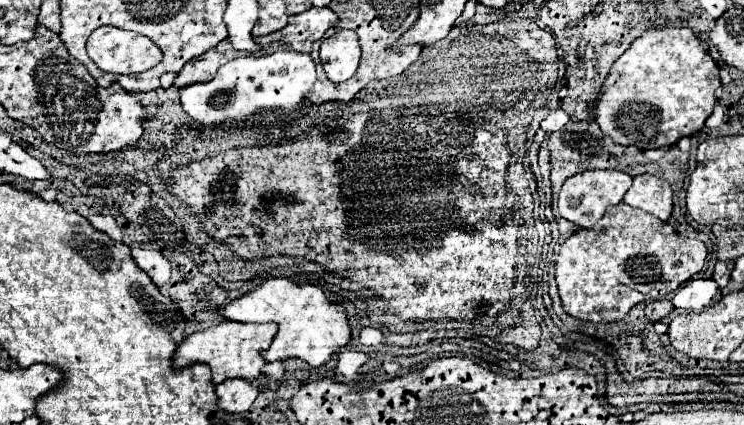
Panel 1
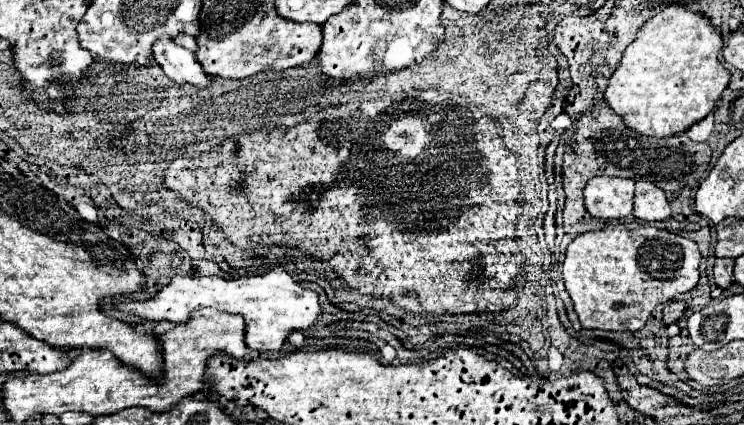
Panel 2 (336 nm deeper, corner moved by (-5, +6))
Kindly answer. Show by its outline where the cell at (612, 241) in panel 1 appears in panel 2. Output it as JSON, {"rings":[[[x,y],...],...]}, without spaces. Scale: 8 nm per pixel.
{"rings":[[[608,224],[602,230],[578,234],[566,250],[562,278],[566,292],[574,302],[574,310],[582,328],[600,330],[638,330],[646,324],[650,312],[674,296],[692,290],[700,278],[702,254],[694,240],[682,238],[674,232],[642,224]]]}

